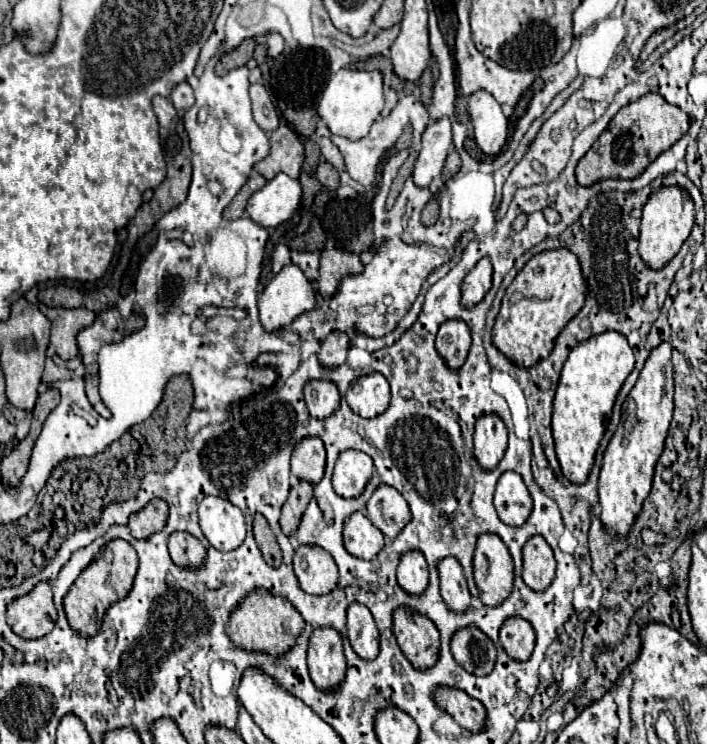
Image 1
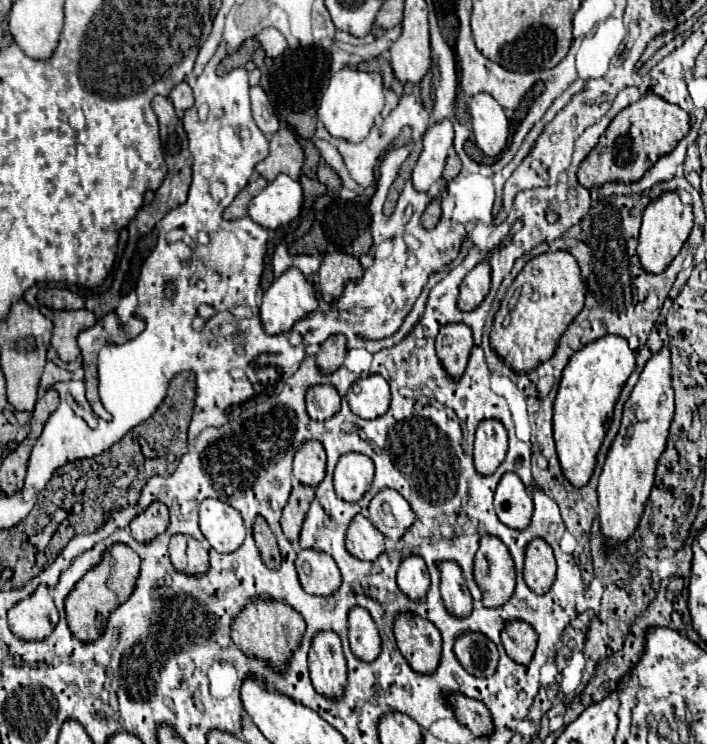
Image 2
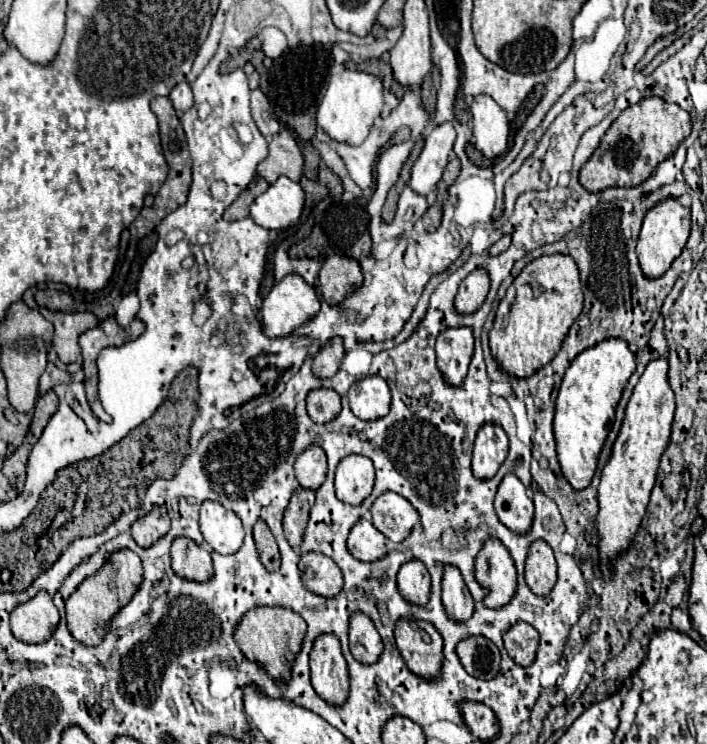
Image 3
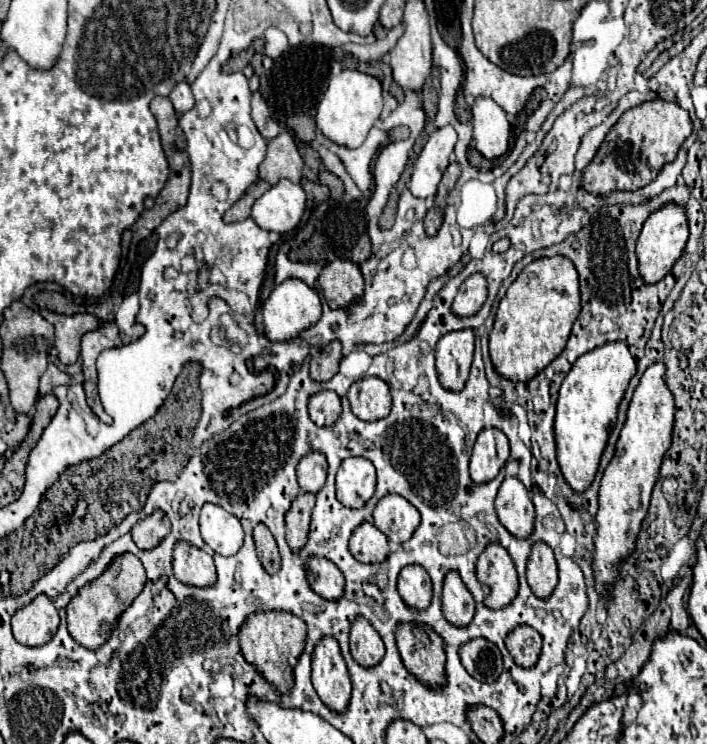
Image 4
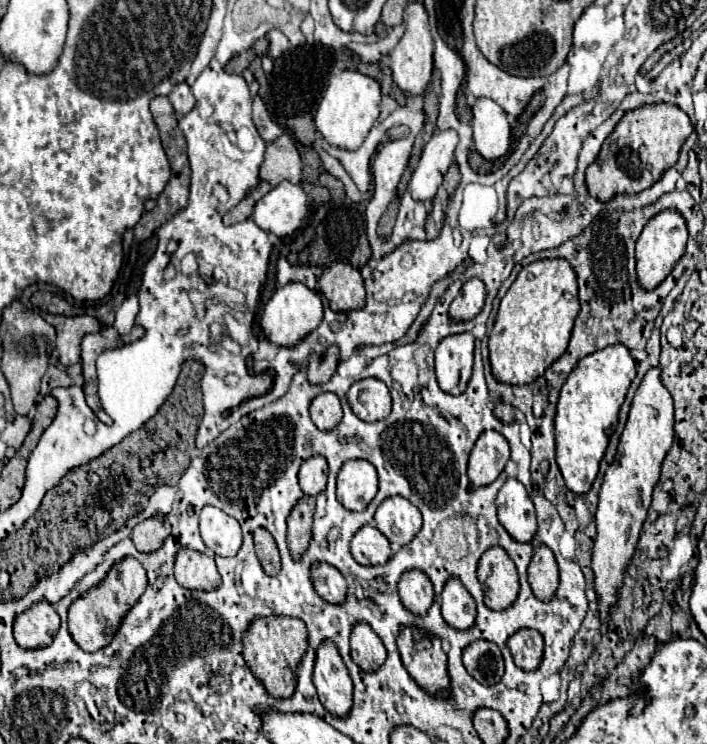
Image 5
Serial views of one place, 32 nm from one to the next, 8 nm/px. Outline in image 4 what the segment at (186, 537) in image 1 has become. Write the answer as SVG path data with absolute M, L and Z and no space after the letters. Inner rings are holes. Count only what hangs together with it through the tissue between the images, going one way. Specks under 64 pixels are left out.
M178 542L174 546L174 576L182 584L206 588L216 584L216 566L208 552Z

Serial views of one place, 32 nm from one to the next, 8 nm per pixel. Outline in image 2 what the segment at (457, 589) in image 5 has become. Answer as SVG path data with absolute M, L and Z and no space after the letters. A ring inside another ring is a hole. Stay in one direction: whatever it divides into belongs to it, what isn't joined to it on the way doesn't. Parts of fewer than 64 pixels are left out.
M442 562L440 572L442 572L440 592L442 592L444 606L456 618L468 616L468 612L472 612L472 596L466 588L460 566L456 562Z

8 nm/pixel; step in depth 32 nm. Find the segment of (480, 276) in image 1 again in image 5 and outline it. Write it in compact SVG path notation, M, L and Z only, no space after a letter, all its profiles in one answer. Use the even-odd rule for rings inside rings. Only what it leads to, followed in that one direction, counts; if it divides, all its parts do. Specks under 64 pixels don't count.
M478 278L466 280L460 294L450 304L450 318L454 322L466 322L480 314L480 308L484 306L486 290L484 284Z

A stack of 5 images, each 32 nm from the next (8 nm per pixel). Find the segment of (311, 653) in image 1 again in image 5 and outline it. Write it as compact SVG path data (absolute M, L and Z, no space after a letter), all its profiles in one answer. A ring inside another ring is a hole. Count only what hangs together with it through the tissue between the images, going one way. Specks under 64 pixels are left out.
M330 640L316 652L314 686L320 702L332 716L348 716L348 712L352 712L352 678Z

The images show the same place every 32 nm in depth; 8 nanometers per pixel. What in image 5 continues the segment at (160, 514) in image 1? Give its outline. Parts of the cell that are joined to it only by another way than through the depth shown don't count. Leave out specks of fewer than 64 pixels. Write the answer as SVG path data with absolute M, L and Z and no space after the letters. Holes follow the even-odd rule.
M162 516L144 520L132 530L132 540L136 548L144 554L156 552L156 548L160 548L160 544L164 544L168 536L170 536L170 524Z

